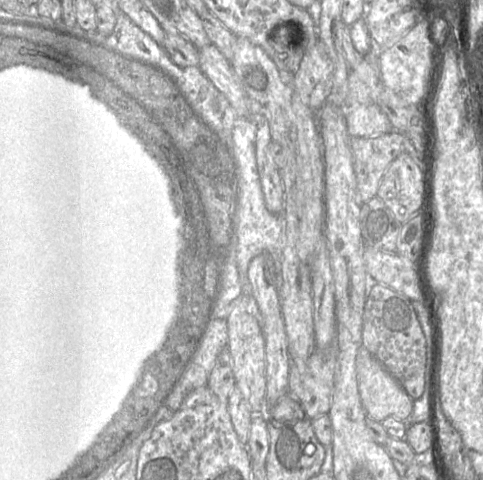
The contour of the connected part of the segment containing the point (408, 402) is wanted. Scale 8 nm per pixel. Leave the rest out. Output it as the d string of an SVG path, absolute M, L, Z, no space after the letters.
M362 345L356 354L355 368L361 403L368 418L378 422L387 417L405 421L411 416L414 399L407 394L399 382Z

